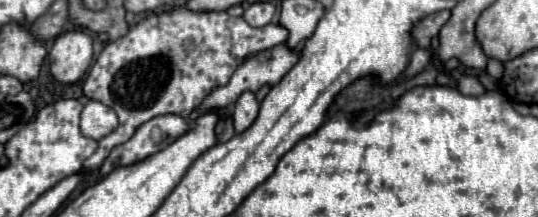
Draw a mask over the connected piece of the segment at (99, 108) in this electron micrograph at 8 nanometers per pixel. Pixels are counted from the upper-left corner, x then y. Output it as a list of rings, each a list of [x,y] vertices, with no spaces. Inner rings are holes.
[[[89,100],[81,112],[81,132],[87,138],[101,140],[117,126],[117,114],[109,106],[97,100]]]

